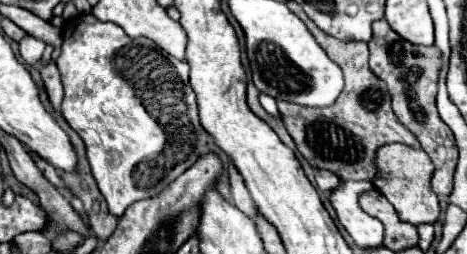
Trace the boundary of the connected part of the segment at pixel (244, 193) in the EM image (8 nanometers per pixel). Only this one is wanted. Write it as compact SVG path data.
M232 164L228 166L228 173L233 204L251 220L254 220L257 210L244 184L242 176Z

